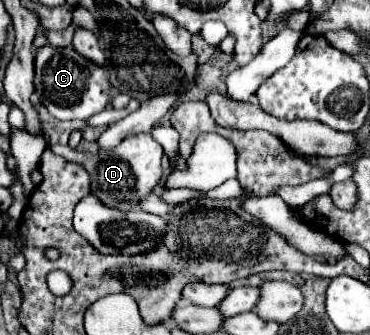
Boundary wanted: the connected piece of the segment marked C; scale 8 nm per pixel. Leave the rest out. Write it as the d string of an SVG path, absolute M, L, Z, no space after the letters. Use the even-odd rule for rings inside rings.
M43 45L35 53L35 95L47 107L55 119L89 119L107 109L111 103L111 83L103 67L89 63L89 59L77 55L73 47L49 47Z

